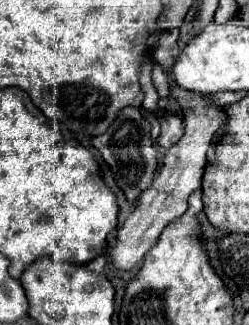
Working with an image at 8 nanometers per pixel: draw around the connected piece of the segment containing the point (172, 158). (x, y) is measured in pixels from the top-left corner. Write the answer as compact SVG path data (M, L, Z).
M173 78L169 80L169 88L171 88L171 96L179 102L183 110L185 132L183 132L183 138L173 148L167 150L165 164L155 174L151 188L141 194L141 198L137 200L137 208L129 214L123 228L117 232L117 240L111 246L111 256L113 256L115 266L121 270L131 270L137 262L141 262L145 252L149 252L155 246L163 228L171 220L177 220L187 212L189 194L201 188L201 178L203 178L203 170L207 162L207 150L213 142L213 136L227 122L225 110L217 106L209 96L183 90L181 86L175 86Z

